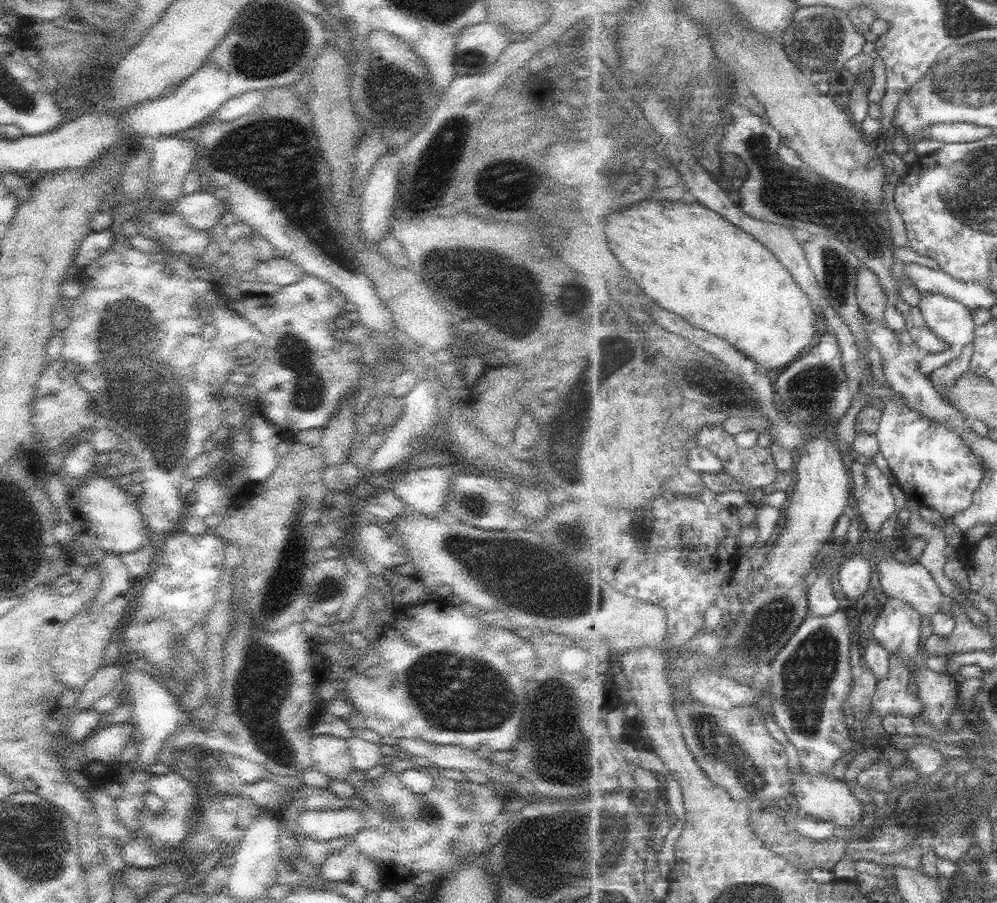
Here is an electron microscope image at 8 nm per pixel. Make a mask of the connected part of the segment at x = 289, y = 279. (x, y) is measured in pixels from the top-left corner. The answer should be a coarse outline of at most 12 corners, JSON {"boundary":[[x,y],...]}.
{"boundary":[[278,254],[258,262],[256,281],[280,285],[299,282],[304,270]]}

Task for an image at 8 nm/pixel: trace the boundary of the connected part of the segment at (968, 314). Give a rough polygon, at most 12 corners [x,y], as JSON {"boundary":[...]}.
{"boundary":[[924,293],[920,308],[931,329],[962,351],[975,342],[966,304]]}

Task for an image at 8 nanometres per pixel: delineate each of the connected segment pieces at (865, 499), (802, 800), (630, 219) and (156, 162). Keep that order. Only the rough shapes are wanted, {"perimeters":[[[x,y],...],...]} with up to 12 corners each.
{"perimeters":[[[853,462],[861,522],[879,537],[896,513],[893,484],[875,463]],[[796,774],[792,804],[837,827],[864,816],[837,774]],[[701,203],[608,216],[662,308],[765,370],[816,340],[773,250]],[[196,142],[153,143],[152,191],[163,211],[184,196]]]}

